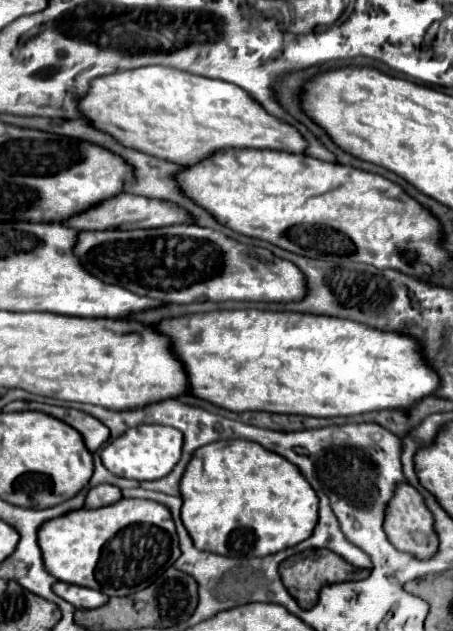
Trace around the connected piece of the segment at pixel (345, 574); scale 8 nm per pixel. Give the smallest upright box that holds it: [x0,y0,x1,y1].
[280,549,360,609]

